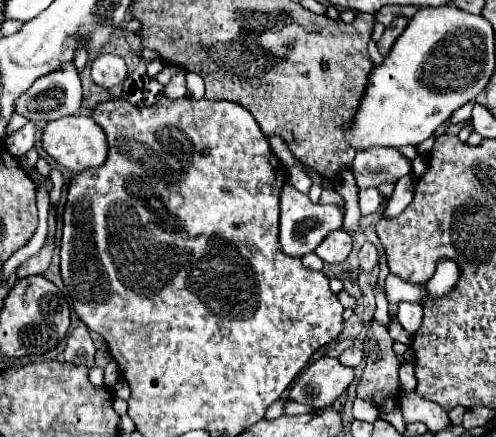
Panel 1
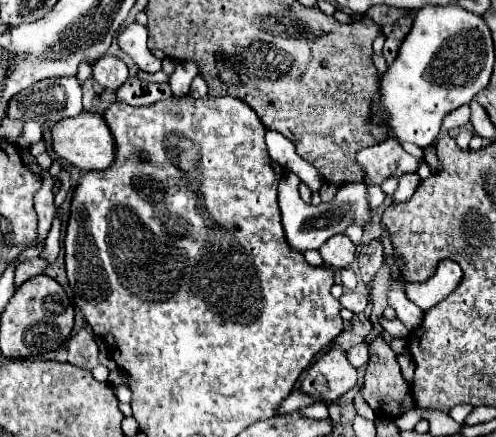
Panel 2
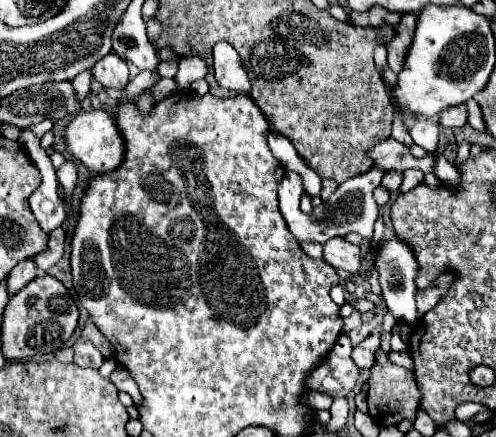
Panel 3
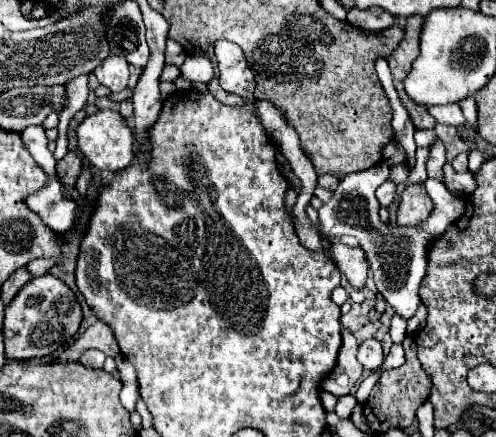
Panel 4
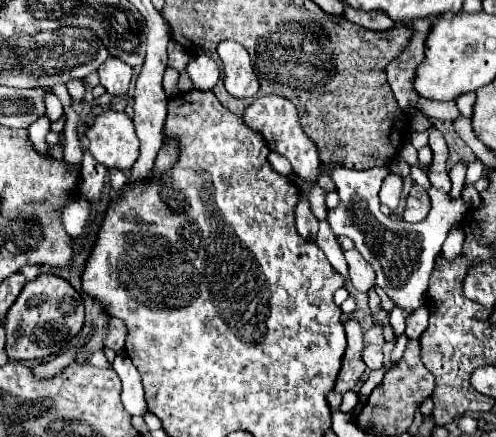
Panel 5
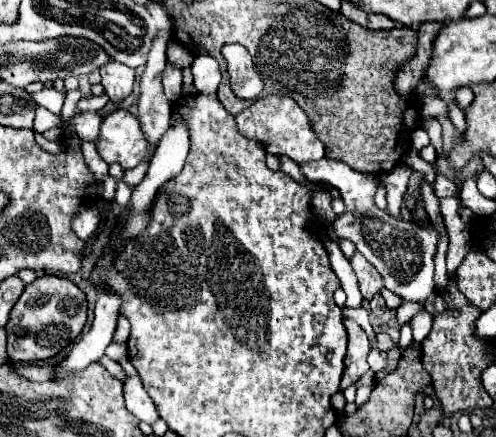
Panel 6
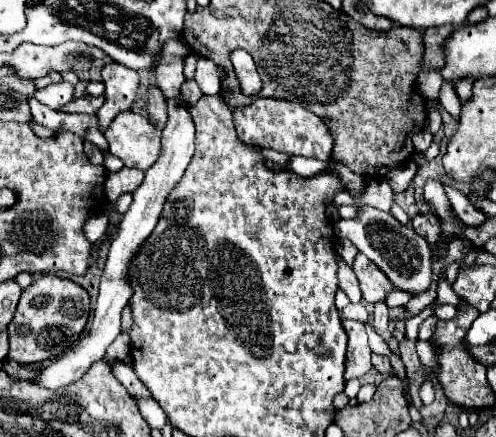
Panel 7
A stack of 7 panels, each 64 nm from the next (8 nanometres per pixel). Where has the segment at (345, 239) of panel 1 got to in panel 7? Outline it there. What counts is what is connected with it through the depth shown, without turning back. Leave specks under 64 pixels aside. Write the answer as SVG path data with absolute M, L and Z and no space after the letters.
M364 254L356 256L354 272L356 272L356 278L360 282L362 298L368 306L384 302L386 296L390 292L394 292L394 286L388 280L388 276L384 276L384 272L376 264L372 264Z

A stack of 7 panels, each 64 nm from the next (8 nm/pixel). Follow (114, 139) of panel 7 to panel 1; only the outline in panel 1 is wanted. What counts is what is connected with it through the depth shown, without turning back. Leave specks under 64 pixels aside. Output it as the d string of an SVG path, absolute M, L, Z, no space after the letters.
M66 116L54 122L48 122L42 134L44 150L64 168L72 172L82 172L88 168L102 166L108 158L108 140L104 130L94 122L92 116Z

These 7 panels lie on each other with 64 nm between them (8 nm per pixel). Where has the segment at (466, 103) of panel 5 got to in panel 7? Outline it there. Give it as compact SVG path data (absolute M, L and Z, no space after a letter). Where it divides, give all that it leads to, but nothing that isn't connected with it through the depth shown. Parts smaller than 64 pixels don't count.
M460 78L456 82L456 92L458 92L460 100L468 100L472 96L472 84L474 84L472 78Z

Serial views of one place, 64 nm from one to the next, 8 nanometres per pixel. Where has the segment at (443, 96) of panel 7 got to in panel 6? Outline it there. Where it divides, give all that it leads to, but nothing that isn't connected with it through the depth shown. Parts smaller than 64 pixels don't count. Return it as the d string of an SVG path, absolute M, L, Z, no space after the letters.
M456 100L448 102L448 116L452 120L452 124L458 128L458 132L466 130L466 122L464 122L464 112L456 106Z

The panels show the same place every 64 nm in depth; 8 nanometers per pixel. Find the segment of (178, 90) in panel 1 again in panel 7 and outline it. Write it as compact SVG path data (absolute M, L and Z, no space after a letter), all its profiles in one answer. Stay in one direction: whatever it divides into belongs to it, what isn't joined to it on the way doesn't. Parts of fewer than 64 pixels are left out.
M200 58L196 66L196 82L204 94L220 94L220 78L216 72L216 64L210 58Z

